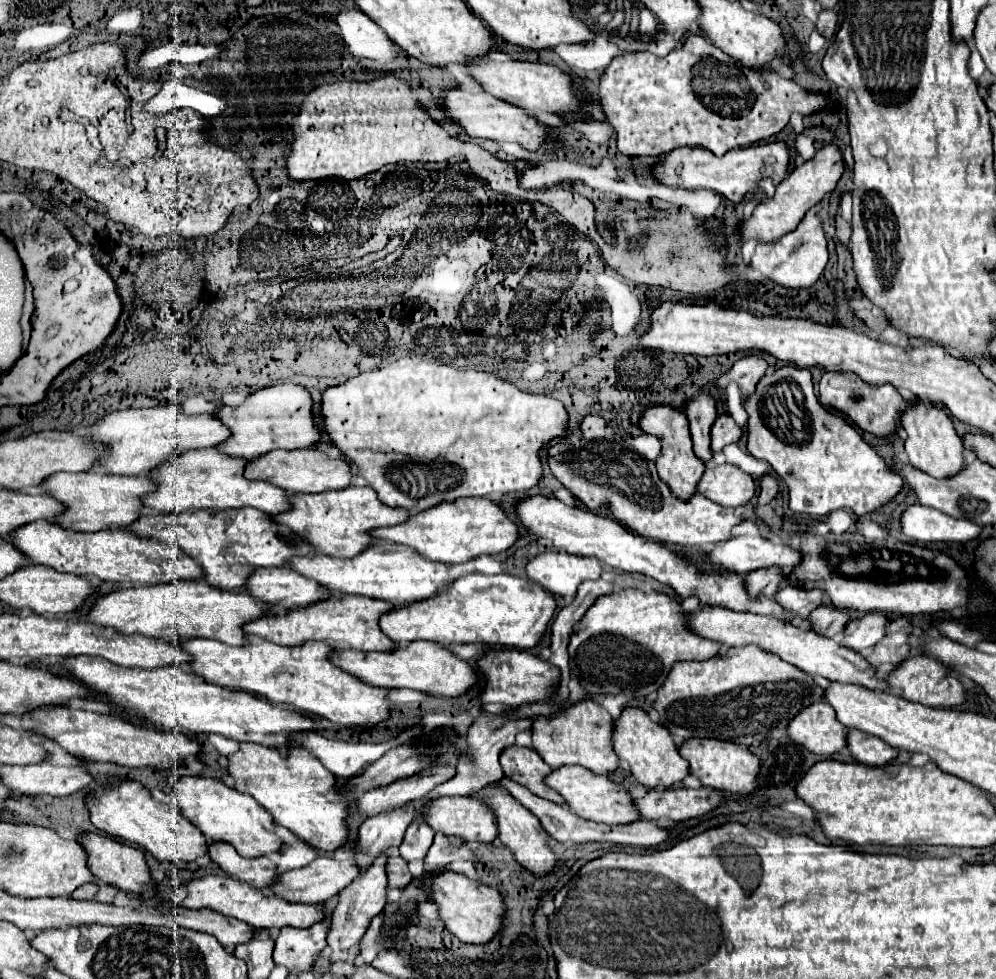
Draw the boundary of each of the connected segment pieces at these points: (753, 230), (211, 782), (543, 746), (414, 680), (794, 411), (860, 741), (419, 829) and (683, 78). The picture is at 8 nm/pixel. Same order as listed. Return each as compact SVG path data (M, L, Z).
M830 143L824 145L822 149L816 151L816 155L808 161L804 161L800 167L796 167L778 187L776 187L776 195L764 203L760 203L752 217L748 221L742 223L740 233L742 239L758 239L758 241L776 241L780 239L780 235L792 231L798 227L800 219L806 215L808 209L812 209L816 203L820 203L826 195L830 195L838 183L838 179L844 173L844 157L838 145Z
M182 777L176 783L176 809L194 823L208 841L230 843L242 857L262 857L278 853L284 845L274 833L272 815L256 803L250 795L230 789L218 779L210 777Z
M580 701L552 719L544 717L536 719L532 729L532 741L538 755L554 769L564 765L582 765L592 773L602 775L612 773L620 765L620 759L614 755L612 733L614 733L612 715L594 701Z
M414 641L408 647L398 645L396 651L392 653L364 653L364 651L336 649L332 659L340 669L356 675L366 683L386 689L416 689L438 697L460 697L478 683L476 669L470 663L456 657L444 645L428 641Z
M786 365L768 373L744 407L750 415L748 451L768 461L788 485L792 511L828 515L836 509L852 509L860 517L882 509L902 491L904 479L890 471L844 417L818 401L808 369Z
M850 729L848 733L848 749L856 761L872 767L892 763L898 757L898 749L888 747L888 743L884 743L882 739L856 729Z
M420 811L414 819L414 823L408 827L406 835L404 835L404 841L400 845L400 857L404 861L416 861L416 859L424 859L426 851L430 849L432 845L432 837L434 837L434 831L432 827L426 823L424 819L424 813Z
M690 35L666 57L656 57L642 51L614 57L600 81L600 103L606 121L616 131L618 151L624 155L662 155L674 151L676 147L704 147L720 157L730 149L748 147L780 133L788 125L794 111L800 115L812 115L830 107L828 95L806 91L798 83L788 81L774 71L762 71L762 75L750 71L728 59L724 51L700 35Z

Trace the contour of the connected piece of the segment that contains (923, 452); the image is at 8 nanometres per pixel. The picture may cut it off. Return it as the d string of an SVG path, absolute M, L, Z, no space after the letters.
M924 401L908 403L908 409L902 415L902 429L906 431L906 453L912 467L936 479L948 479L964 469L962 439L956 435L952 421L942 407Z

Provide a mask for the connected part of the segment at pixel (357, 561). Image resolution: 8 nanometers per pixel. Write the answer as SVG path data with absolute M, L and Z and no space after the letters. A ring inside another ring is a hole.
M378 541L354 559L334 559L320 553L316 557L296 557L292 559L290 567L308 579L318 581L328 591L384 599L396 607L434 597L454 581L454 577L448 573L450 565L424 559L424 555L412 551L412 547L396 545L392 541Z

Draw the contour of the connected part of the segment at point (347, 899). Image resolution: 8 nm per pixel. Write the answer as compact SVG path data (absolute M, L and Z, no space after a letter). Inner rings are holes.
M378 855L374 859L374 863L368 867L368 871L364 871L352 885L348 885L344 891L340 891L338 895L338 907L332 913L332 923L328 929L328 959L330 963L336 961L348 961L348 949L352 945L356 945L364 931L368 929L372 917L376 917L384 905L386 905L386 891L388 891L388 879L386 879L386 863L388 863L388 855Z

